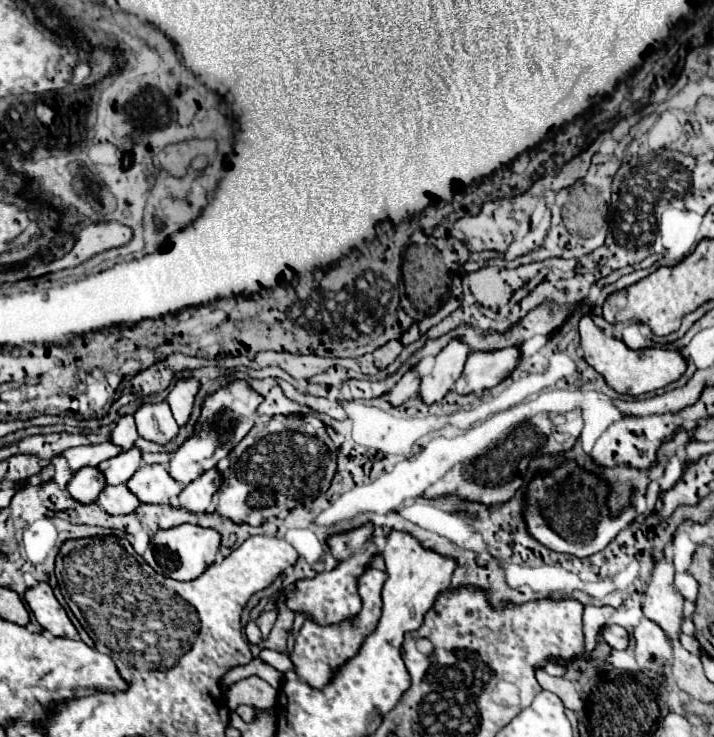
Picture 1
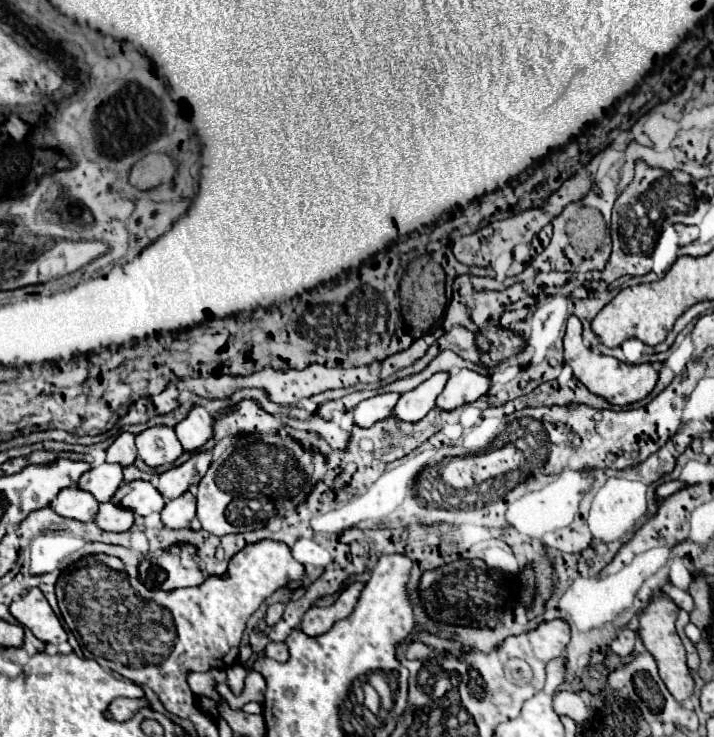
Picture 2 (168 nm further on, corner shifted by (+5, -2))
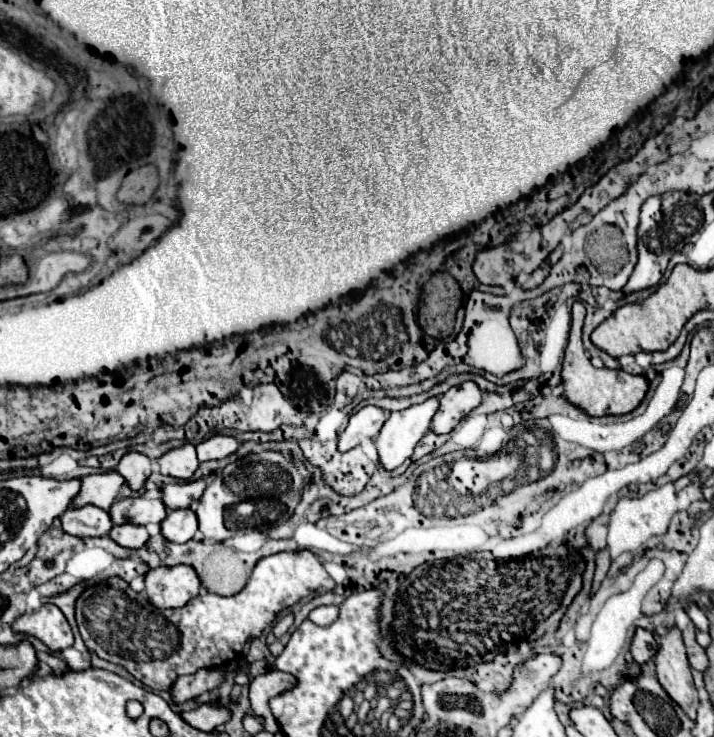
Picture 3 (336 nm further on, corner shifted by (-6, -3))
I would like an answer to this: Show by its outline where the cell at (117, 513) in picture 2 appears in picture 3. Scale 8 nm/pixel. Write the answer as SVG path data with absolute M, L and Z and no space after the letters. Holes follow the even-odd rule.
M125 523L125 525L115 525L109 533L109 537L125 547L125 549L141 549L147 545L149 541L149 533L145 527L139 527L139 525L133 525L133 523Z

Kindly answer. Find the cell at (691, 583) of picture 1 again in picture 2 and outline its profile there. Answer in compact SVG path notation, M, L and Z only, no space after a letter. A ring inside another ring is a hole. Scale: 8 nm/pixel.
M666 584L666 588L664 588L664 590L666 590L666 592L668 592L668 596L676 602L676 606L678 606L678 608L684 608L686 612L690 612L690 610L694 608L692 596L690 596L686 590L682 590L682 588L674 586L674 584Z

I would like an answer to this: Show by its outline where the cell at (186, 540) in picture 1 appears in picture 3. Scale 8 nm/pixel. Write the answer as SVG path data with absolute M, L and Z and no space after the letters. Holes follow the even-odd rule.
M157 567L145 575L145 593L153 607L171 609L183 607L187 601L197 597L201 589L199 577L193 567Z

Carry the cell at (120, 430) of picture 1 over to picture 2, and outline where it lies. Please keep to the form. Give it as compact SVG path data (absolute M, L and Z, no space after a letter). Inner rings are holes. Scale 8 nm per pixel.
M122 432L106 450L106 462L114 462L120 466L130 466L136 460L136 446L134 446L134 434Z

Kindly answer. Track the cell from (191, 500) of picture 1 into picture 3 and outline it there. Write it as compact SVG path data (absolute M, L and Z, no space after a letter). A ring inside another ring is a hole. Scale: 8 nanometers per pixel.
M191 509L169 511L161 521L161 535L171 543L187 543L197 533L197 515Z

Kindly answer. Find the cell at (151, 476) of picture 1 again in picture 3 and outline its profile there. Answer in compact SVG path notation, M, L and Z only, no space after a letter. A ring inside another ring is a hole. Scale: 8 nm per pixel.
M127 497L117 499L109 509L111 521L115 525L123 523L135 523L135 525L147 525L147 523L161 523L167 515L163 501L159 499L143 499L143 497Z

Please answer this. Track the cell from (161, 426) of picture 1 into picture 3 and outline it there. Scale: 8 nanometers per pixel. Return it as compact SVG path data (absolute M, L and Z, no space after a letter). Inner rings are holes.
M183 445L179 449L173 449L173 451L165 453L159 459L159 467L161 467L163 475L171 475L171 477L183 479L183 481L191 479L193 473L197 471L197 467L199 467L195 447L193 445Z

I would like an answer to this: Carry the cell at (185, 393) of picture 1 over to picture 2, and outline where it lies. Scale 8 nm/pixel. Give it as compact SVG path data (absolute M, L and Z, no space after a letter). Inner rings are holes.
M194 404L184 420L180 420L176 426L176 436L184 450L194 452L200 446L206 444L208 438L212 438L212 418L208 410L200 404Z

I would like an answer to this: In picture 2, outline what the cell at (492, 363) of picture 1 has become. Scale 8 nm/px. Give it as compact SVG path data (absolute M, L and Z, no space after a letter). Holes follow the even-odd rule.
M460 368L456 374L448 378L446 388L436 400L440 410L454 410L466 402L474 402L484 396L490 388L490 378L468 368Z

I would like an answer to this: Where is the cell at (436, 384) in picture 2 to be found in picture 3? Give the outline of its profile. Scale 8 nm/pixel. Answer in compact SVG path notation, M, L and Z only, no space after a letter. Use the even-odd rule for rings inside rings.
M427 399L421 405L395 411L385 419L379 435L375 437L377 461L385 471L397 469L413 455L415 445L429 431L429 423L437 407L439 399Z

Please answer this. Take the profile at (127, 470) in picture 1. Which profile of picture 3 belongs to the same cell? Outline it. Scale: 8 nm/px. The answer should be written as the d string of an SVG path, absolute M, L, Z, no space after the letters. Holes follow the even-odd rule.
M107 471L99 475L87 475L81 477L81 489L71 501L71 507L85 507L85 505L95 505L103 511L107 511L113 501L119 495L119 489L123 485L123 477L117 471Z

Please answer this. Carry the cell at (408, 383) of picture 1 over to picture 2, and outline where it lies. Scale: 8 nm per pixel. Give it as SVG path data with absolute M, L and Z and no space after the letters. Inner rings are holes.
M386 392L386 394L378 394L374 398L368 398L368 400L362 400L356 408L354 408L354 422L358 426L372 426L374 422L386 418L392 414L396 402L398 402L400 394L396 392Z

